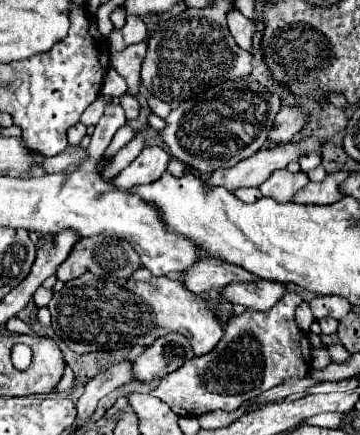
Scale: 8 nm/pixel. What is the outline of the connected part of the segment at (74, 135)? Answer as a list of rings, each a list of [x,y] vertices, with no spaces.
[[[74,124],[70,130],[68,130],[68,144],[78,144],[82,138],[86,136],[86,126],[84,124]]]

